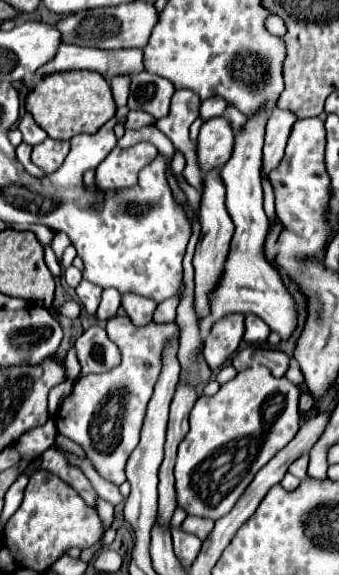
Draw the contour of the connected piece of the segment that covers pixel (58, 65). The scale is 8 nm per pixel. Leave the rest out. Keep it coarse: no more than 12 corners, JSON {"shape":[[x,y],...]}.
{"shape":[[61,45],[35,79],[61,71],[141,73],[141,49]]}

